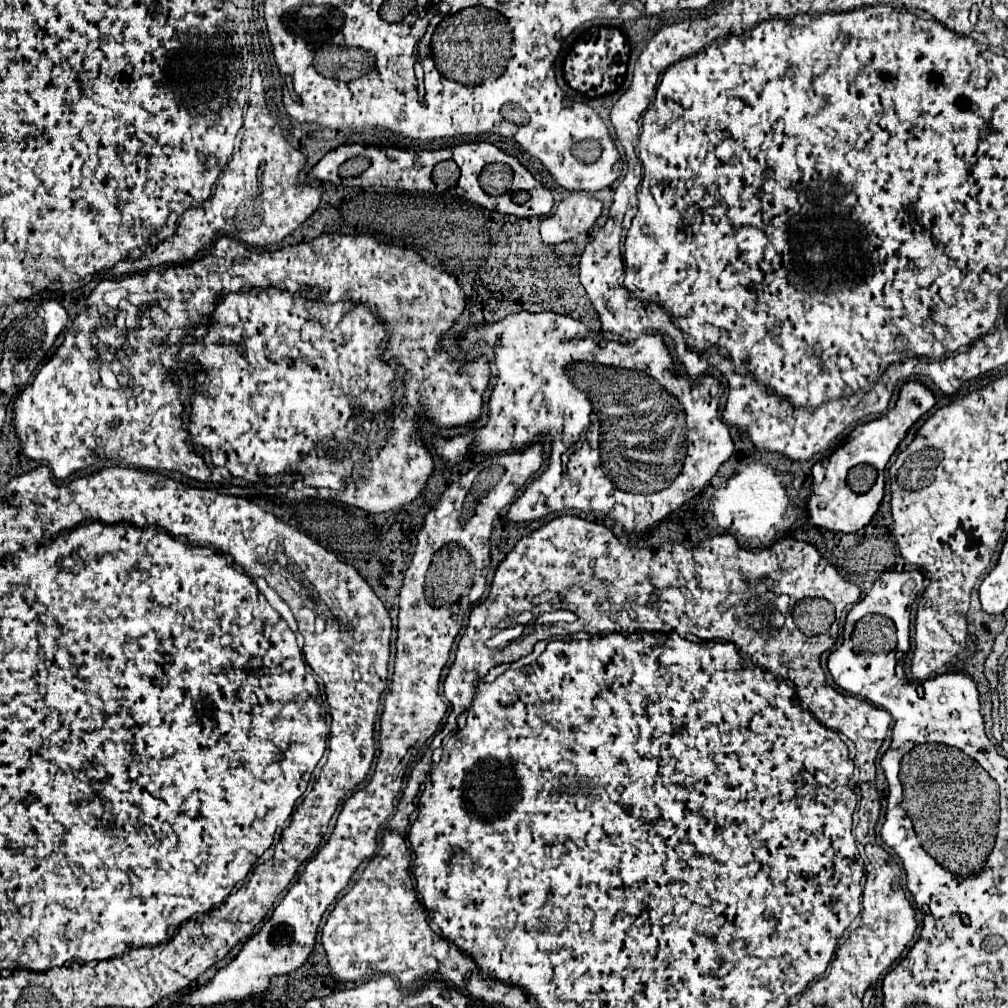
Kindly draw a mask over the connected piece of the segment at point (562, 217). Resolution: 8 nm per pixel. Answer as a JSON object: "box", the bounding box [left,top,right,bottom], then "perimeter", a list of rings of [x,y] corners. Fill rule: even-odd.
{"box":[540,193,602,245],"perimeter":[[[570,193],[550,217],[540,225],[540,235],[544,243],[556,245],[568,241],[576,235],[586,233],[602,211],[602,201],[588,193]]]}

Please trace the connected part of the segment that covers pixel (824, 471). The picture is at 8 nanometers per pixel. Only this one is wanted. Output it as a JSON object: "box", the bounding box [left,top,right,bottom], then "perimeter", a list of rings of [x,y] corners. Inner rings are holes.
{"box":[808,381,936,533],"perimeter":[[[908,381],[902,389],[900,389],[900,399],[896,401],[896,407],[882,415],[880,419],[874,419],[870,423],[862,423],[858,425],[846,439],[846,443],[838,449],[834,449],[832,453],[824,455],[814,467],[812,467],[812,475],[814,475],[814,485],[812,485],[812,497],[808,499],[808,513],[810,513],[810,521],[816,527],[828,529],[828,531],[842,531],[842,533],[852,533],[852,531],[860,531],[862,527],[866,527],[872,519],[872,515],[878,511],[880,501],[884,499],[884,469],[892,457],[892,453],[898,449],[898,445],[902,443],[902,439],[906,437],[908,429],[922,417],[926,415],[932,407],[936,405],[936,397],[934,393],[922,385],[920,381]],[[860,463],[870,463],[878,469],[880,477],[874,483],[874,487],[868,493],[854,493],[848,483],[848,471],[854,465]]]}

